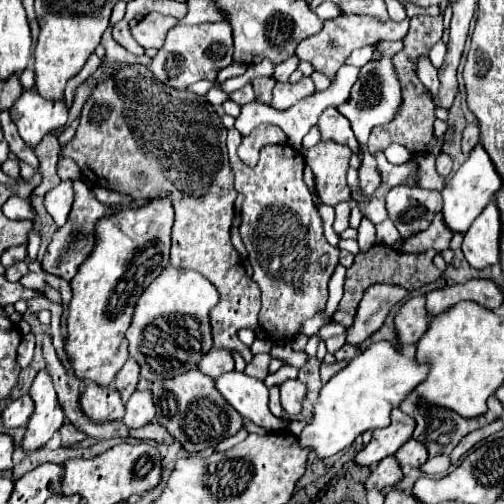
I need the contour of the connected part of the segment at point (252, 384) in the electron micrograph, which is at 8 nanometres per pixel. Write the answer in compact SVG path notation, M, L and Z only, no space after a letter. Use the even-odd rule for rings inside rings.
M231 371L221 375L215 381L219 393L233 405L245 419L251 419L255 425L265 427L269 431L279 431L287 427L287 421L277 419L269 411L269 389L261 379L249 377L239 371Z

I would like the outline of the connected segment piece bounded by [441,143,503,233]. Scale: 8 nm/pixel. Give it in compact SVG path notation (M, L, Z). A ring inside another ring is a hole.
M481 143L475 145L475 149L467 157L467 161L459 167L459 171L451 177L451 181L441 191L441 195L443 195L441 215L443 215L445 227L451 229L453 233L467 233L467 229L471 227L471 223L475 221L479 211L483 211L483 207L493 199L493 195L501 189L501 185L503 185L501 177L497 175L483 145Z

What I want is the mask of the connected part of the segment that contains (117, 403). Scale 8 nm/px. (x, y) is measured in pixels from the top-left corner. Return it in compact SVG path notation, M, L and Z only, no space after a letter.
M89 383L87 387L83 387L79 397L83 413L95 423L115 421L125 415L123 401L113 387L99 387L95 383Z

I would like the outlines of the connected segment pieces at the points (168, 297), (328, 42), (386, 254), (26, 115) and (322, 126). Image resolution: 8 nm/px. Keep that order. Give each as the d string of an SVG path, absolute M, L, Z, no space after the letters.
M165 267L161 275L149 283L135 303L131 327L125 335L129 341L129 355L139 363L143 379L153 383L197 367L199 359L213 347L209 311L217 301L217 289L191 269Z
M343 15L343 17L337 17L337 19L325 21L323 29L317 35L307 37L305 41L299 43L295 55L301 61L313 63L313 67L319 73L323 73L329 79L333 79L335 71L343 65L343 61L349 57L349 53L353 49L369 46L380 39L387 41L403 40L409 30L409 21L410 19L407 17L405 21L395 22L389 19L383 23L383 21L379 21L379 19L369 15Z
M373 245L369 251L355 255L355 263L347 269L345 295L343 295L341 303L339 303L339 309L333 315L333 321L341 323L345 327L351 327L357 305L359 305L359 301L363 297L363 291L369 285L393 283L393 285L401 285L401 287L405 287L409 291L417 291L419 287L423 287L423 285L427 285L431 281L437 281L441 271L433 265L433 257L435 257L435 251L425 251L425 253L419 253L419 255L407 255L407 253L399 253L397 249L391 249L387 245Z
M35 89L23 91L23 95L9 109L21 139L35 147L43 135L59 129L67 123L67 105L63 101L47 101Z
M327 107L327 111L319 115L317 129L321 133L321 141L331 139L335 143L351 147L351 151L357 153L357 141L355 141L355 133L351 131L351 123L347 123L347 119L335 107Z

